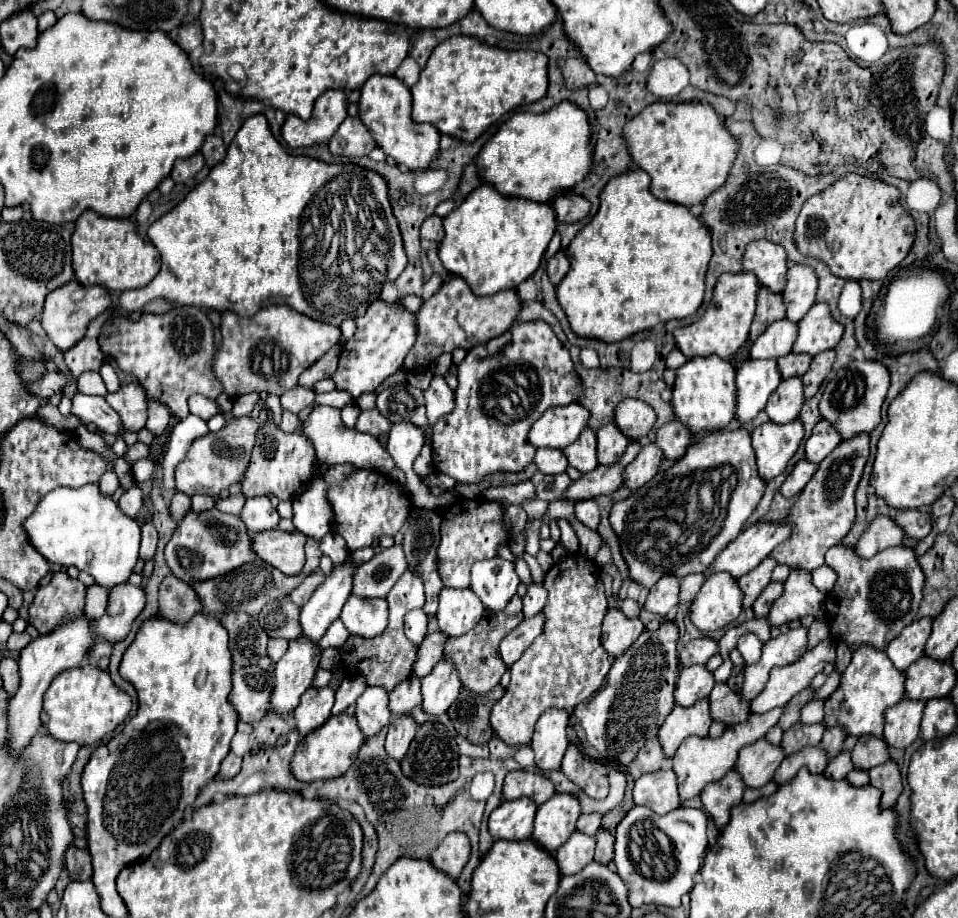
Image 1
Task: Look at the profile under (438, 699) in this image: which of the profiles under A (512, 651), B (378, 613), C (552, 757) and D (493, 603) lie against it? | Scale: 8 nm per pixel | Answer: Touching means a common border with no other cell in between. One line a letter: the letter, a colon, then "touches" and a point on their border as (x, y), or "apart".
A: apart
B: apart
C: apart
D: apart

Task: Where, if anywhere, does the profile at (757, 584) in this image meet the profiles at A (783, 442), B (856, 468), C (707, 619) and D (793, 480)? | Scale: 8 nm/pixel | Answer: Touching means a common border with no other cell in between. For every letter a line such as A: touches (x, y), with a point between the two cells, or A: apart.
A: apart
B: touches (774, 559)
C: touches (742, 593)
D: apart

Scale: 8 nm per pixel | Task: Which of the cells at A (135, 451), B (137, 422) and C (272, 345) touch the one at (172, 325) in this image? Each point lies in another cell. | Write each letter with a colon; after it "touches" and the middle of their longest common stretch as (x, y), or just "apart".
A: apart
B: touches (143, 388)
C: touches (213, 373)

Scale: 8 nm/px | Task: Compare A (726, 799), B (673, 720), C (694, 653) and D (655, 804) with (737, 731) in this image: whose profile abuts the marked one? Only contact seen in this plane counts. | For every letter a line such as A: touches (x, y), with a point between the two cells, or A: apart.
A: touches (716, 780)
B: touches (684, 740)
C: apart
D: touches (676, 782)

